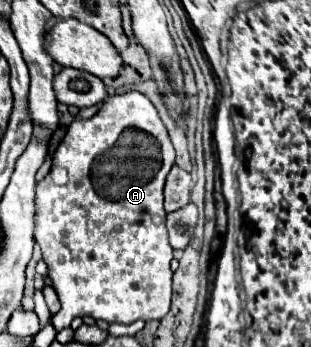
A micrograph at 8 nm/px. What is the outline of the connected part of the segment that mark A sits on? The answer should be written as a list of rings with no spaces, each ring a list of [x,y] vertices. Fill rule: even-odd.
[[[126,92],[126,94],[120,94],[120,96],[114,96],[112,100],[104,100],[104,104],[100,106],[100,110],[92,116],[92,118],[76,118],[64,138],[60,140],[56,152],[54,152],[54,158],[52,158],[52,167],[50,172],[38,186],[36,186],[36,218],[34,218],[34,238],[36,238],[36,244],[42,248],[42,256],[44,256],[44,262],[48,266],[48,278],[52,280],[52,288],[56,290],[58,298],[60,298],[60,304],[62,304],[62,310],[58,314],[52,316],[52,324],[56,330],[62,330],[62,328],[68,328],[70,322],[76,318],[76,316],[92,316],[94,320],[106,320],[108,324],[112,322],[118,322],[118,324],[132,324],[136,320],[162,320],[168,310],[170,310],[170,296],[172,296],[172,270],[170,270],[170,260],[172,260],[172,246],[168,242],[168,230],[166,230],[166,211],[162,206],[162,188],[164,188],[166,174],[170,172],[174,164],[174,148],[172,148],[172,142],[168,138],[168,132],[166,132],[166,126],[162,124],[156,108],[152,106],[152,102],[140,94],[140,92]],[[128,128],[128,144],[120,144],[118,150],[110,150],[120,134]]]

